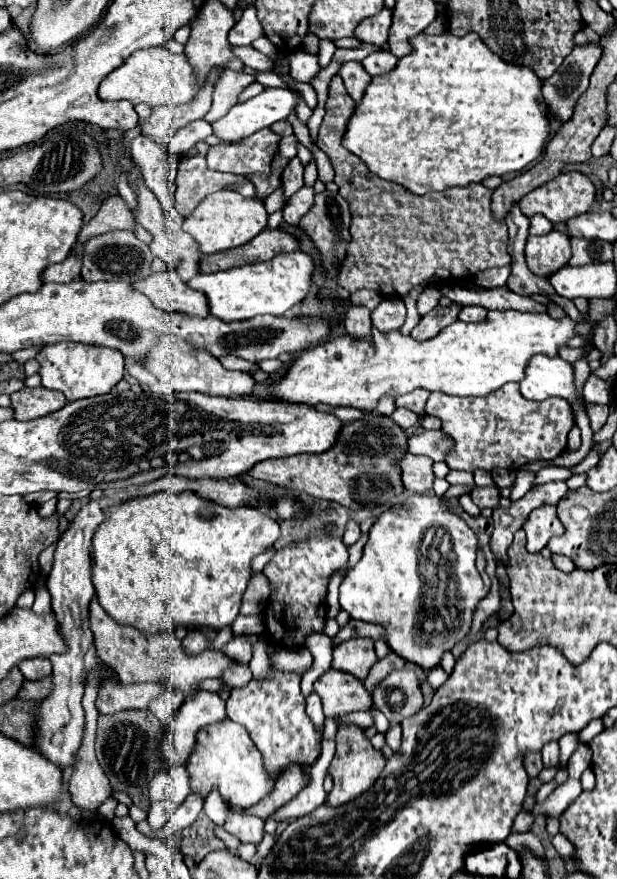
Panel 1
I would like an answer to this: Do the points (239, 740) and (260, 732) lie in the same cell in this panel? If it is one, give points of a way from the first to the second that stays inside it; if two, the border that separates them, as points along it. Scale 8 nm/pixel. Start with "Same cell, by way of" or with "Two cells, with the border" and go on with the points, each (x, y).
Two cells, with the border (228, 720), (239, 723), (239, 725), (243, 725), (247, 729), (252, 742), (255, 743), (260, 754), (263, 756), (264, 766), (277, 779)

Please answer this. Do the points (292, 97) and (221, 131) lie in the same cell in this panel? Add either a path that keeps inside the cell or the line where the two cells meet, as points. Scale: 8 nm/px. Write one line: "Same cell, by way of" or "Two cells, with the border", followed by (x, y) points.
Same cell, by way of (272, 115)

